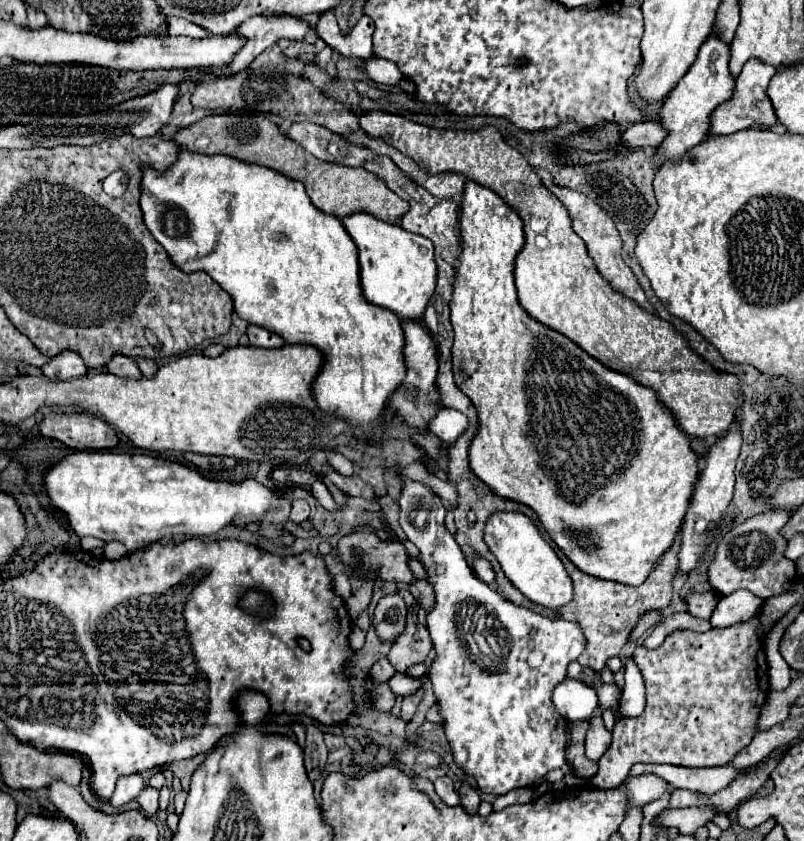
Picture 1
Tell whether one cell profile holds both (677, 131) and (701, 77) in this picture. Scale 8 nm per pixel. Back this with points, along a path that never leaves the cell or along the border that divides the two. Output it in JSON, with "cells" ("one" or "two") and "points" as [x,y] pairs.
{"cells":"one","points":[[692,105]]}

